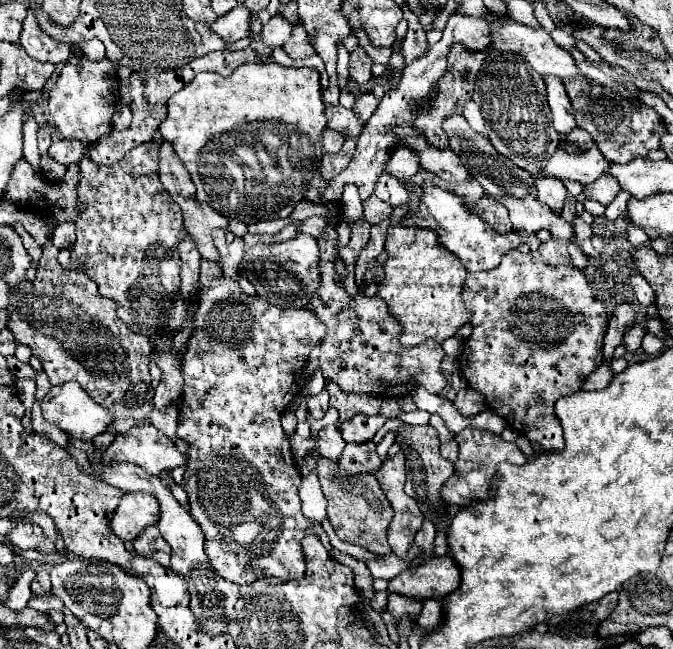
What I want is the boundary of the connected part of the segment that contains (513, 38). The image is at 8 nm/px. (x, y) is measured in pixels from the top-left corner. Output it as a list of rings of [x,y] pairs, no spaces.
[[[504,15],[506,19],[506,25],[500,29],[500,31],[490,31],[490,37],[492,37],[492,45],[496,49],[502,49],[502,51],[514,51],[518,55],[522,55],[534,71],[538,71],[540,75],[556,75],[560,79],[564,77],[584,77],[580,73],[580,69],[576,67],[572,55],[568,51],[564,51],[562,47],[558,47],[554,43],[554,39],[544,31],[544,29],[530,29],[526,25],[520,25],[516,21],[512,21],[508,15]]]

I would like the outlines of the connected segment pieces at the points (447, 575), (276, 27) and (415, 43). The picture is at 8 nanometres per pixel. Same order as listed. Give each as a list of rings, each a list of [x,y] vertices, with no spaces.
[[[442,555],[428,559],[414,573],[402,571],[390,581],[388,589],[416,599],[444,599],[458,589],[460,577],[462,571],[456,561],[450,555]]]
[[[274,15],[264,27],[262,27],[262,39],[252,39],[252,49],[258,51],[258,55],[270,55],[272,45],[284,45],[294,29],[294,21],[290,21],[284,15]]]
[[[406,1],[402,3],[402,11],[404,11],[404,19],[408,21],[408,33],[406,33],[406,39],[402,43],[402,57],[404,57],[404,63],[408,65],[410,61],[426,55],[428,43],[424,39],[424,31],[422,31],[418,17],[410,15],[410,7]]]

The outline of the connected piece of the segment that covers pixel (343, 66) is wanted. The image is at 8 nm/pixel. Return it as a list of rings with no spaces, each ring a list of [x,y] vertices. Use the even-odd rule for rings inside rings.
[[[340,43],[338,45],[338,83],[340,83],[340,87],[344,87],[348,77],[350,77],[348,75],[348,57],[350,57],[348,49]]]

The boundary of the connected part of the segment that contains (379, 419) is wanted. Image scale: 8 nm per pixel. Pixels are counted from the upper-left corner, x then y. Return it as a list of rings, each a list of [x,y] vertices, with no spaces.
[[[358,413],[358,415],[354,415],[354,417],[346,419],[346,421],[338,421],[336,427],[340,429],[344,441],[364,443],[364,441],[370,441],[376,435],[376,431],[384,425],[384,421],[386,421],[384,415],[370,417],[370,415]]]

